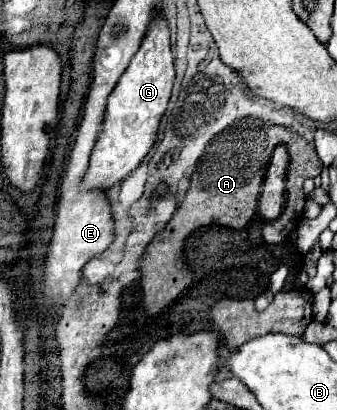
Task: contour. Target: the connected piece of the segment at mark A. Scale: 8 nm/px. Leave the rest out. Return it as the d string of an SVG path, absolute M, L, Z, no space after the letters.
M241 119L229 129L215 135L213 143L205 147L193 175L191 187L183 197L179 209L167 227L155 235L149 243L145 257L141 259L141 287L145 289L145 311L151 315L169 307L193 281L193 273L185 265L183 247L187 237L203 225L223 225L231 229L243 229L257 209L257 197L261 191L263 175L269 165L269 153L277 145L285 147L309 147L307 141L295 131L261 119Z

